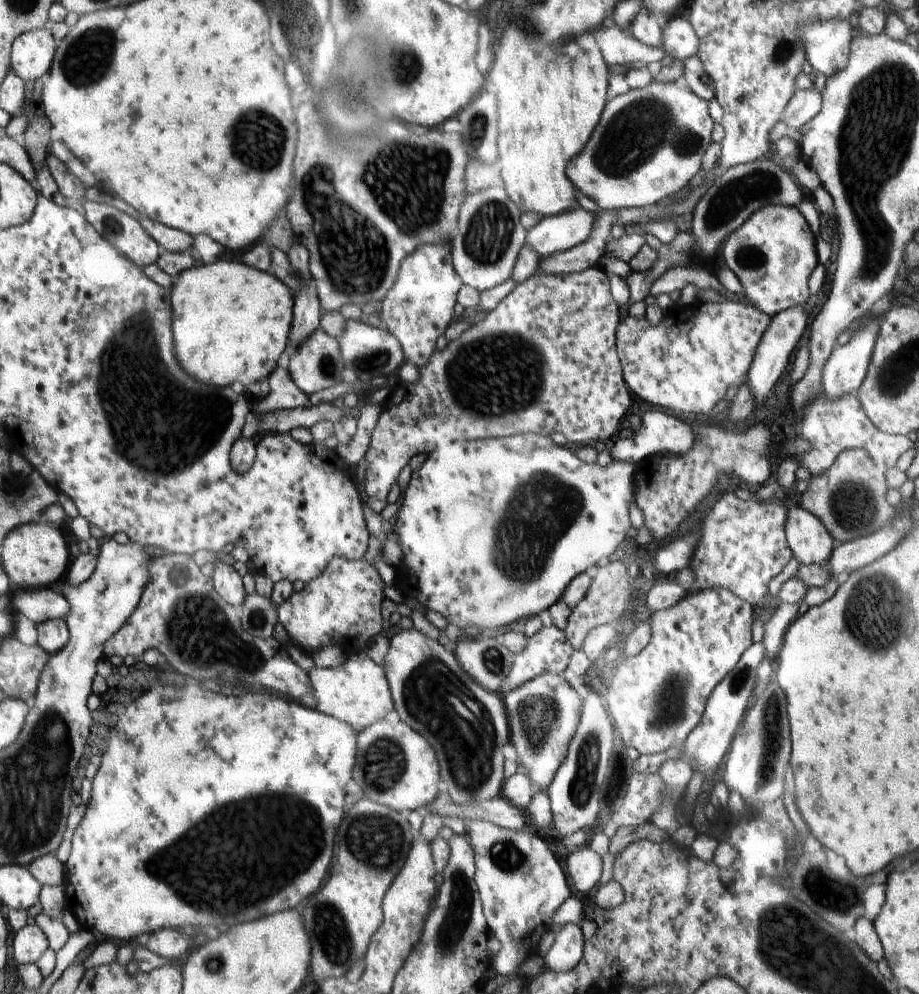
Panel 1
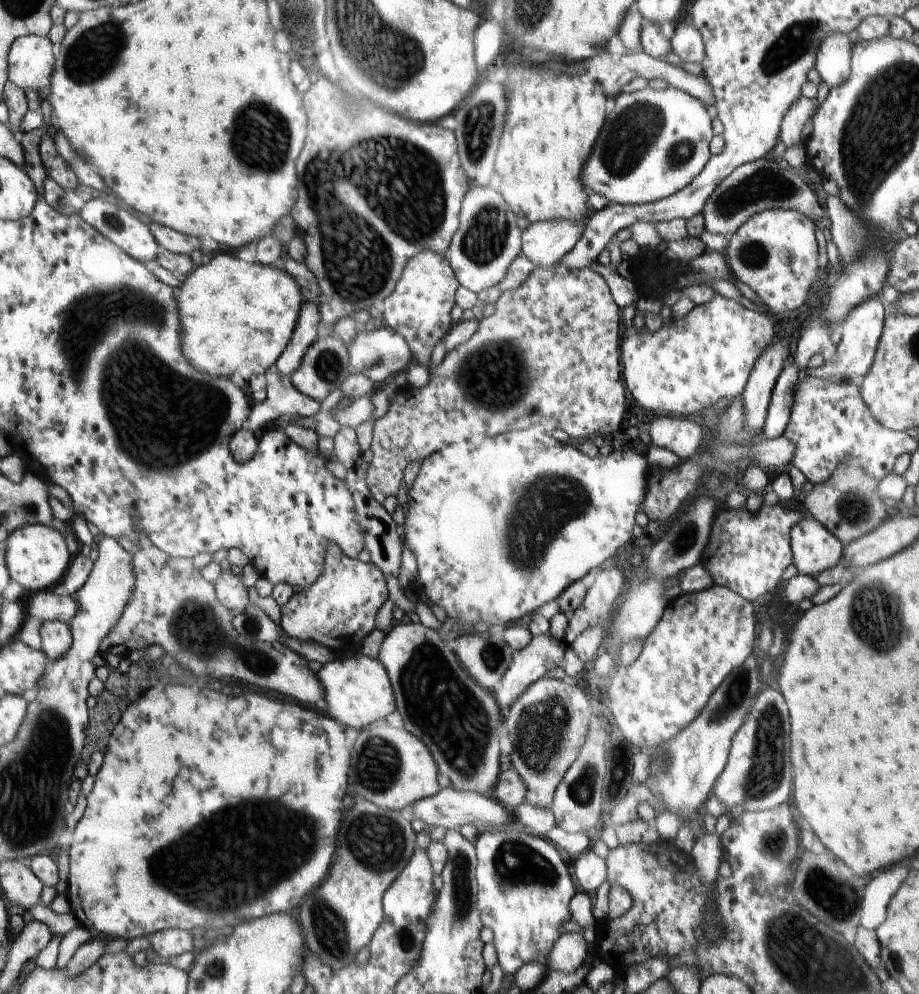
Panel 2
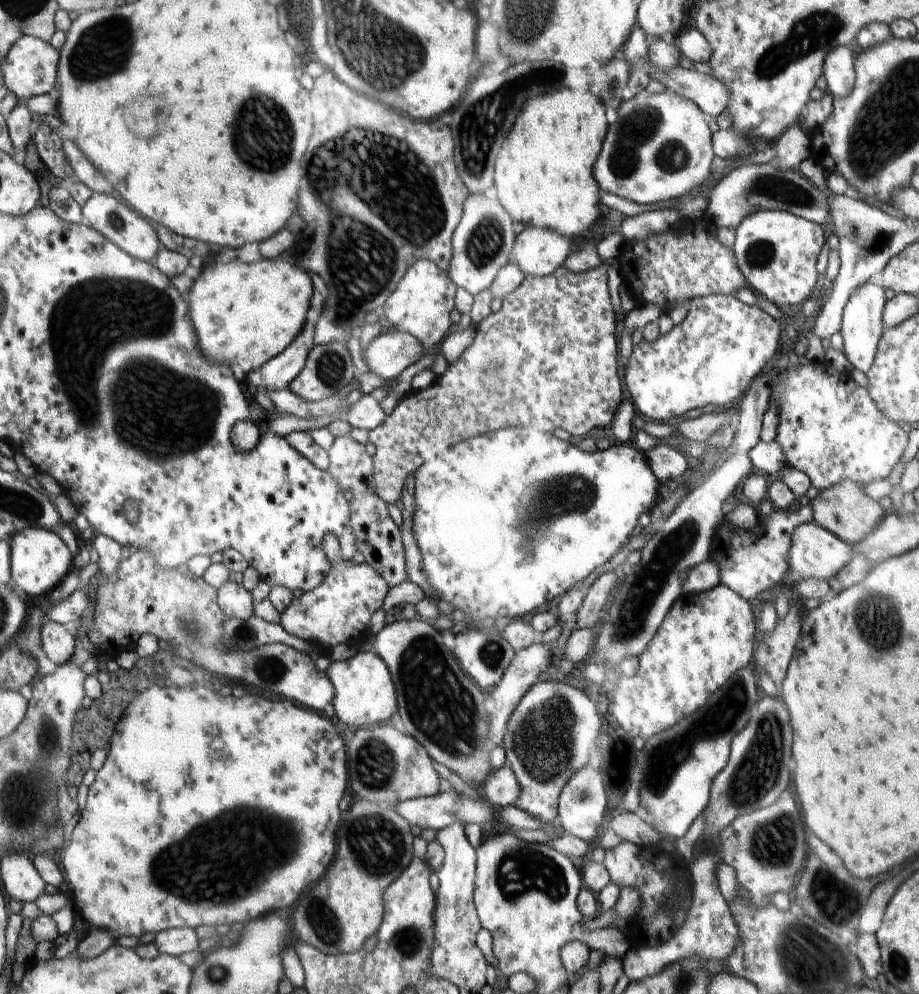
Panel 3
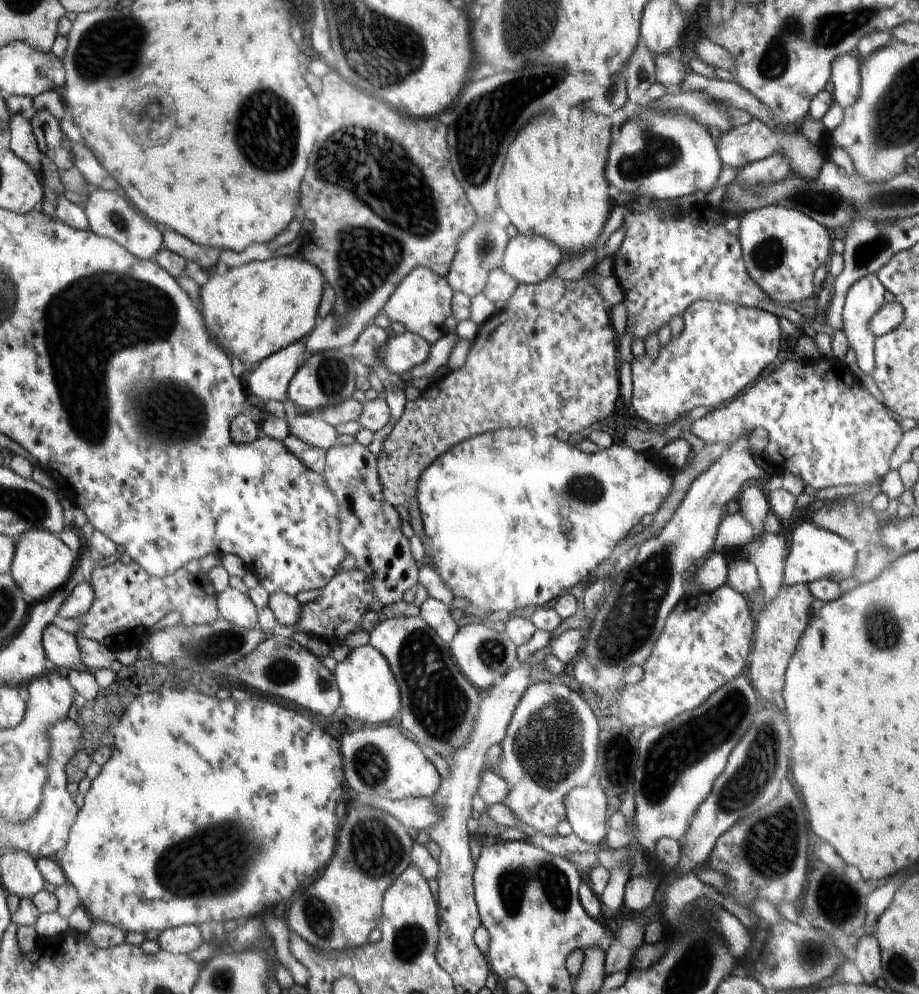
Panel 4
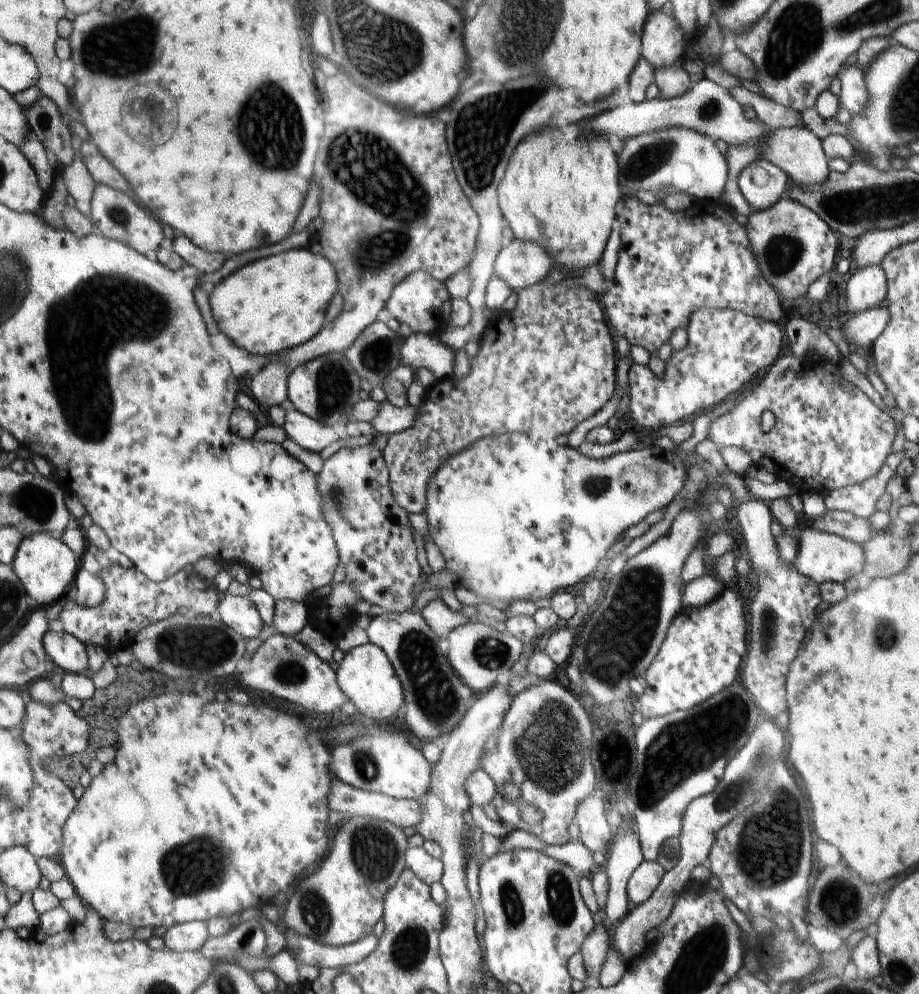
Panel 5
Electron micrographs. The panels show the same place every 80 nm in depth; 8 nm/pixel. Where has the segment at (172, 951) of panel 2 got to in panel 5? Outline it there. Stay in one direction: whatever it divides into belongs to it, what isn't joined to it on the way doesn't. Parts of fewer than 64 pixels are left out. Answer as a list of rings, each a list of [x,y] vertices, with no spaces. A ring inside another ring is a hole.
[[[191,921],[168,928],[162,937],[165,947],[173,952],[200,951],[210,937],[207,922]]]

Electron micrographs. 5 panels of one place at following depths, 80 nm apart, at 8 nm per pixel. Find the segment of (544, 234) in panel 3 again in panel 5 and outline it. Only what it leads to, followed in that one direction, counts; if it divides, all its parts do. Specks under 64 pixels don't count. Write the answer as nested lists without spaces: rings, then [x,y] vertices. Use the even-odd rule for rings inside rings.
[[[514,239],[496,256],[493,275],[504,280],[510,290],[518,291],[544,281],[552,269],[554,260],[542,246]]]

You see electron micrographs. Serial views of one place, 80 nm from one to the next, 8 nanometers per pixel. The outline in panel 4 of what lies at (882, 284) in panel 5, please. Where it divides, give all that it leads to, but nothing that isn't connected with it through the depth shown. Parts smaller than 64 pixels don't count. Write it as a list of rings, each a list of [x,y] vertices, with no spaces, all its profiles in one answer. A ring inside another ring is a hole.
[[[868,274],[868,276],[862,276],[860,280],[856,280],[844,298],[843,307],[843,326],[842,331],[846,336],[848,345],[854,354],[856,354],[856,362],[858,362],[858,368],[860,373],[872,376],[875,368],[875,336],[872,336],[872,330],[870,330],[870,316],[873,316],[882,308],[886,303],[884,296],[886,296],[886,290],[882,285],[882,282],[878,279],[877,274]]]

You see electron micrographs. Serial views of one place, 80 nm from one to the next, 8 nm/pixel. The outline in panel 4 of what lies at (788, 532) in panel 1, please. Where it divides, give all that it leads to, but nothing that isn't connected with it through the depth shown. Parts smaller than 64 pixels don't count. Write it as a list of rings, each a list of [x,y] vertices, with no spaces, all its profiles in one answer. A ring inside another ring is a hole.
[[[804,521],[794,528],[788,538],[788,548],[783,572],[783,584],[788,587],[820,579],[838,583],[852,576],[857,555],[855,546],[833,532],[818,528],[813,522]]]

